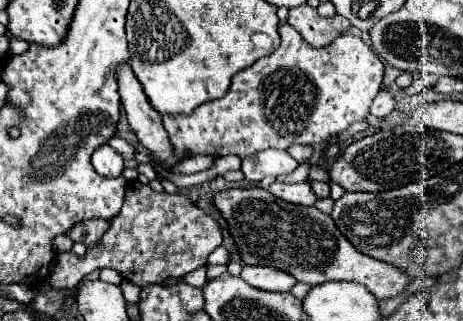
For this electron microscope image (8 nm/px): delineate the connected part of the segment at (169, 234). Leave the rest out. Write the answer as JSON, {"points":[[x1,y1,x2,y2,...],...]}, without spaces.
{"points":[[130,181,126,189,126,199,120,213,110,219,110,229,104,233,102,241,88,249,82,257,68,253,56,253,52,261,52,271,48,283,52,287,74,287,84,275,96,269,116,269,124,279,144,287,152,283,162,283,170,277,182,277,188,271,206,265,206,257,222,243,218,223,200,211,188,197,154,193,148,185]]}

